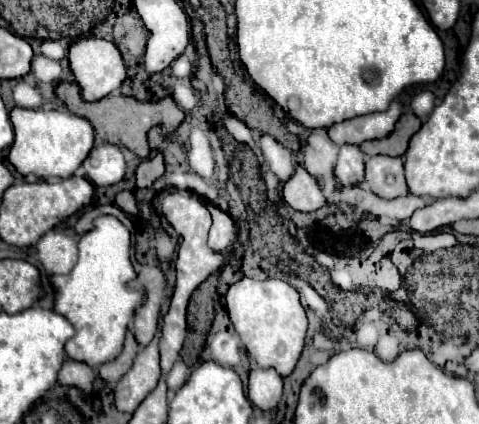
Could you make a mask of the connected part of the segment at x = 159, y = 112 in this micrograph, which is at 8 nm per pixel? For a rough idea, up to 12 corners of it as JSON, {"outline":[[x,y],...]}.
{"outline":[[71,82],[57,86],[67,108],[113,146],[149,156],[147,132],[175,128],[183,110],[171,96],[141,102],[105,96],[85,102]]}

